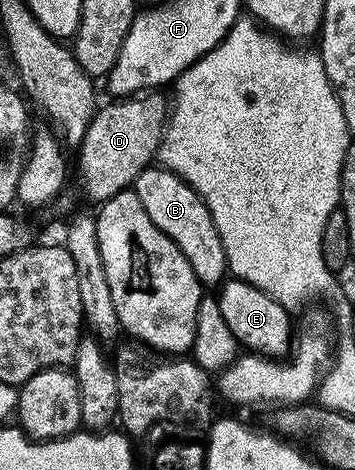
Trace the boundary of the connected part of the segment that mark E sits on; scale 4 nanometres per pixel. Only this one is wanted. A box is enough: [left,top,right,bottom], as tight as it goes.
[216,277,296,360]

